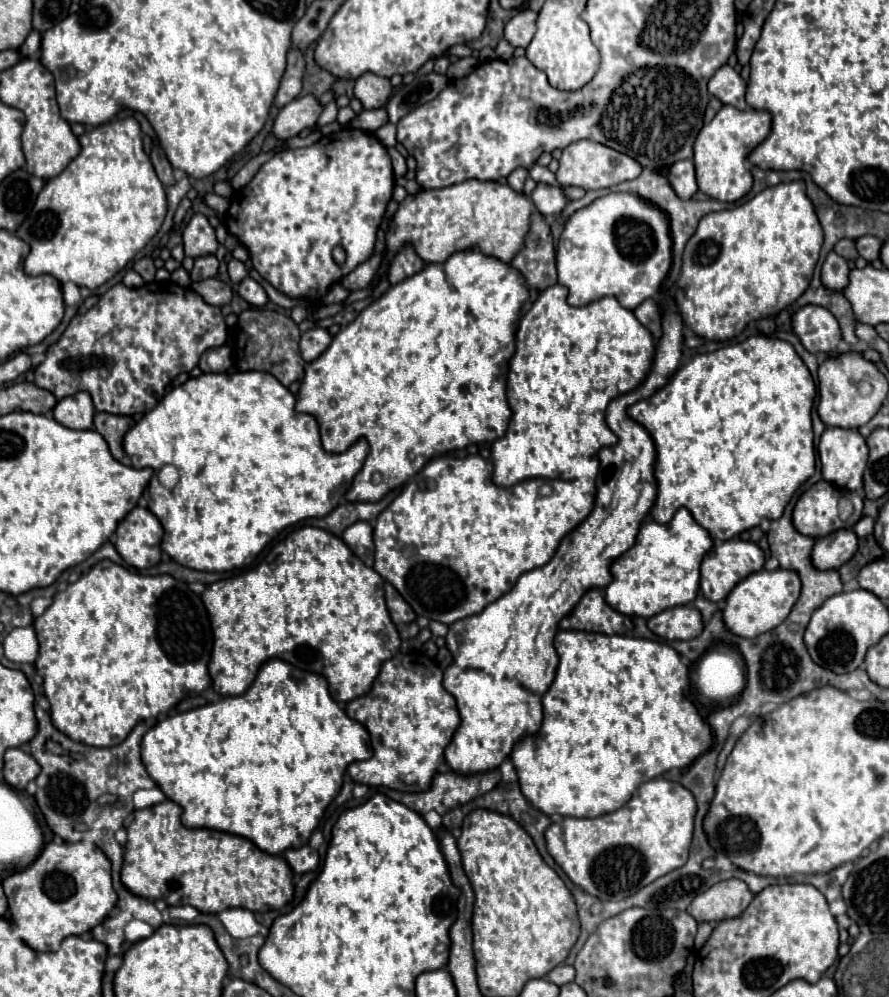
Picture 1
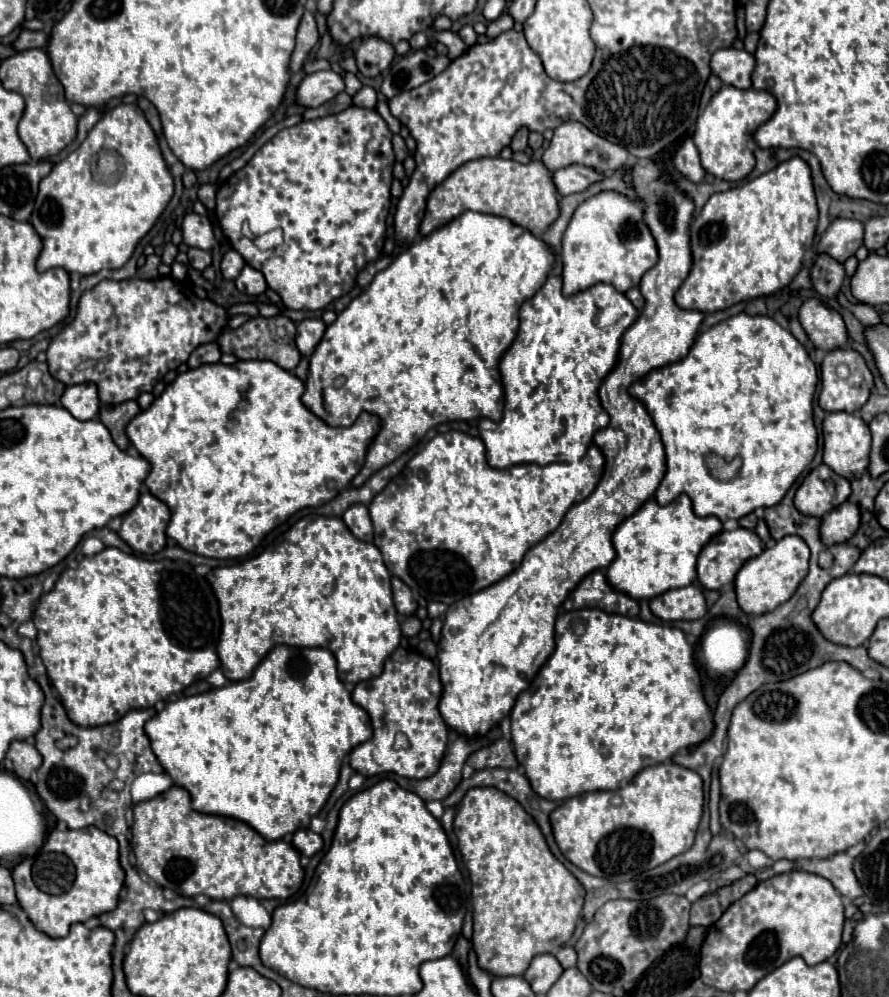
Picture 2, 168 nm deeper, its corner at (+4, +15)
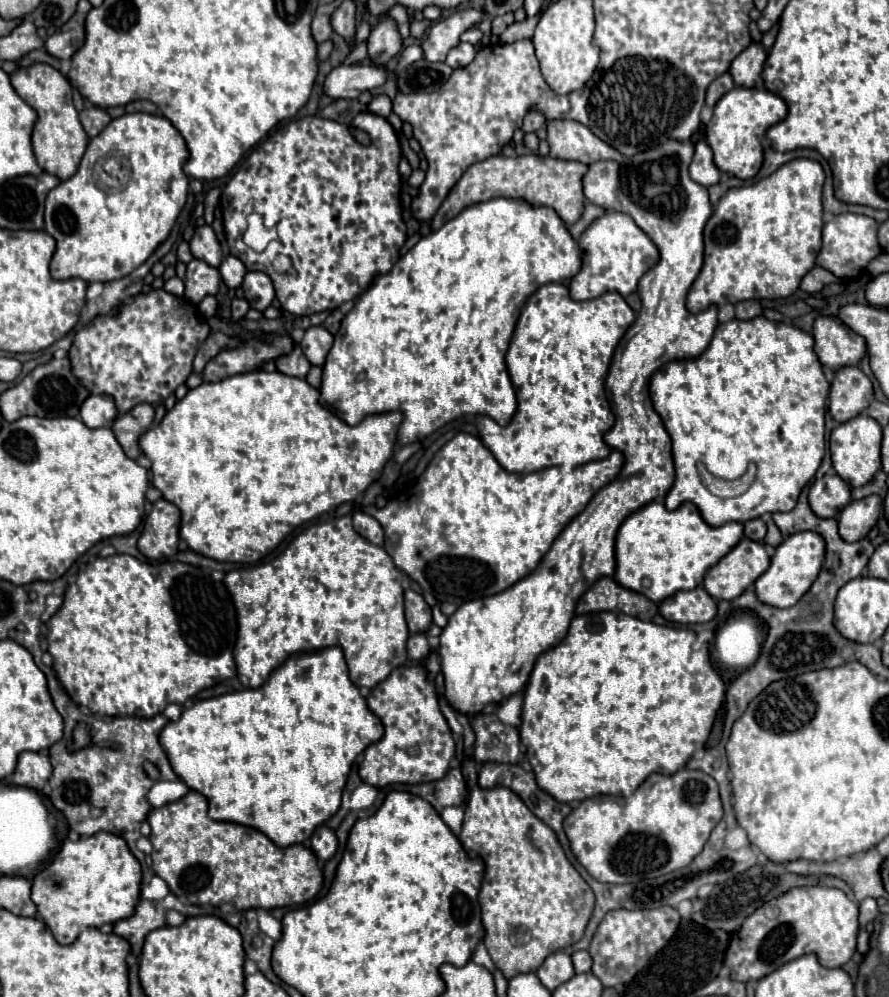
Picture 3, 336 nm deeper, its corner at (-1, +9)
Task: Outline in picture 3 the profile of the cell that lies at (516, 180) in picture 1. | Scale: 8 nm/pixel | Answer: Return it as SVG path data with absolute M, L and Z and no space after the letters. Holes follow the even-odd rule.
M529 110L525 114L525 120L523 120L523 132L535 132L537 128L541 128L545 124L545 116L543 112L539 110Z

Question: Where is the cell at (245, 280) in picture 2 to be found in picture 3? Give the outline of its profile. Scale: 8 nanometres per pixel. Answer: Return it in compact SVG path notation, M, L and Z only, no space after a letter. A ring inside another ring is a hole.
M247 272L245 280L243 280L243 292L245 292L245 298L251 304L251 308L261 310L261 312L275 298L271 278L267 274L263 274L263 272Z

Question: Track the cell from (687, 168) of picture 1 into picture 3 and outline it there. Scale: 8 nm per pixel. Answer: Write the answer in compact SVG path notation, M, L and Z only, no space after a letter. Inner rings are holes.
M705 140L697 142L697 146L695 146L695 158L689 166L689 174L695 182L699 182L703 186L713 186L721 178L721 172L713 162L713 152Z

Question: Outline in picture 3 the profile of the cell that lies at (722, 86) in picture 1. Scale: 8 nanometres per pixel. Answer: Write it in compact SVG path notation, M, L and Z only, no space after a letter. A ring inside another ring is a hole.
M759 42L747 46L747 50L743 50L743 54L735 58L729 70L735 84L745 88L763 88L761 70L763 70L765 58L767 58L767 52Z

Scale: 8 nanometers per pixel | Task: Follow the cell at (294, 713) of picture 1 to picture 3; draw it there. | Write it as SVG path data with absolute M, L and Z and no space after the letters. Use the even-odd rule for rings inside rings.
M331 646L331 648L323 648L321 652L303 652L303 654L293 654L287 658L287 662L283 662L271 676L269 680L261 686L261 688L253 688L253 690L237 690L231 694L223 694L205 702L199 702L191 708L185 708L181 718L177 722L169 722L165 726L165 730L161 732L161 746L165 748L169 762L175 770L175 774L195 792L203 794L209 800L209 816L213 820L223 820L223 822L237 822L243 826L251 826L261 830L267 838L271 838L277 846L291 846L291 844L301 844L305 840L311 838L311 834L315 832L317 826L321 826L323 822L327 822L341 804L341 792L345 788L349 770L353 760L373 742L377 742L383 736L383 724L381 720L367 708L367 700L361 696L359 688L349 680L349 672L347 672L347 664L343 658L343 650L339 646Z

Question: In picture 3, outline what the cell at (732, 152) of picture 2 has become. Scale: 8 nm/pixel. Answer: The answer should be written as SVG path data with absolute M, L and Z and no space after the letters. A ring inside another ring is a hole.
M735 86L727 94L723 94L715 106L711 122L707 124L707 142L715 154L717 168L741 180L753 178L763 162L761 140L767 128L781 122L785 116L787 116L785 100L769 90Z

